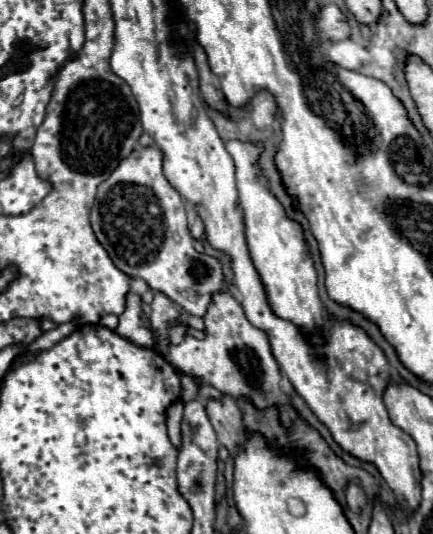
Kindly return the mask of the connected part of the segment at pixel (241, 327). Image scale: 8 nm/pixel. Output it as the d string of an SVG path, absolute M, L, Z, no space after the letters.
M218 291L212 295L212 301L202 321L206 325L206 337L204 339L184 337L180 345L170 345L166 355L168 363L174 369L194 375L202 383L216 387L224 395L250 397L258 409L264 409L268 405L278 405L282 423L290 425L292 419L290 397L284 395L280 389L282 375L276 359L270 353L270 343L266 333L262 329L256 329L246 319L242 305L228 291Z

